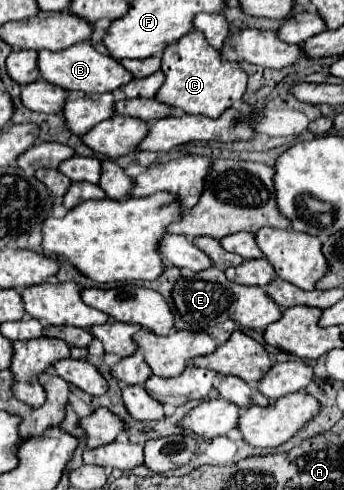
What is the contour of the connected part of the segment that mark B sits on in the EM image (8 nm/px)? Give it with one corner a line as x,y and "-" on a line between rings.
89,41
85,43
75,43
69,49
63,51
39,51
37,57
37,67
39,67
39,75
43,81
63,87
65,91
83,91
83,93
111,93
123,85
127,85
133,77
127,69
123,69
123,65
115,59
111,59
109,55
97,53
93,49
93,45

